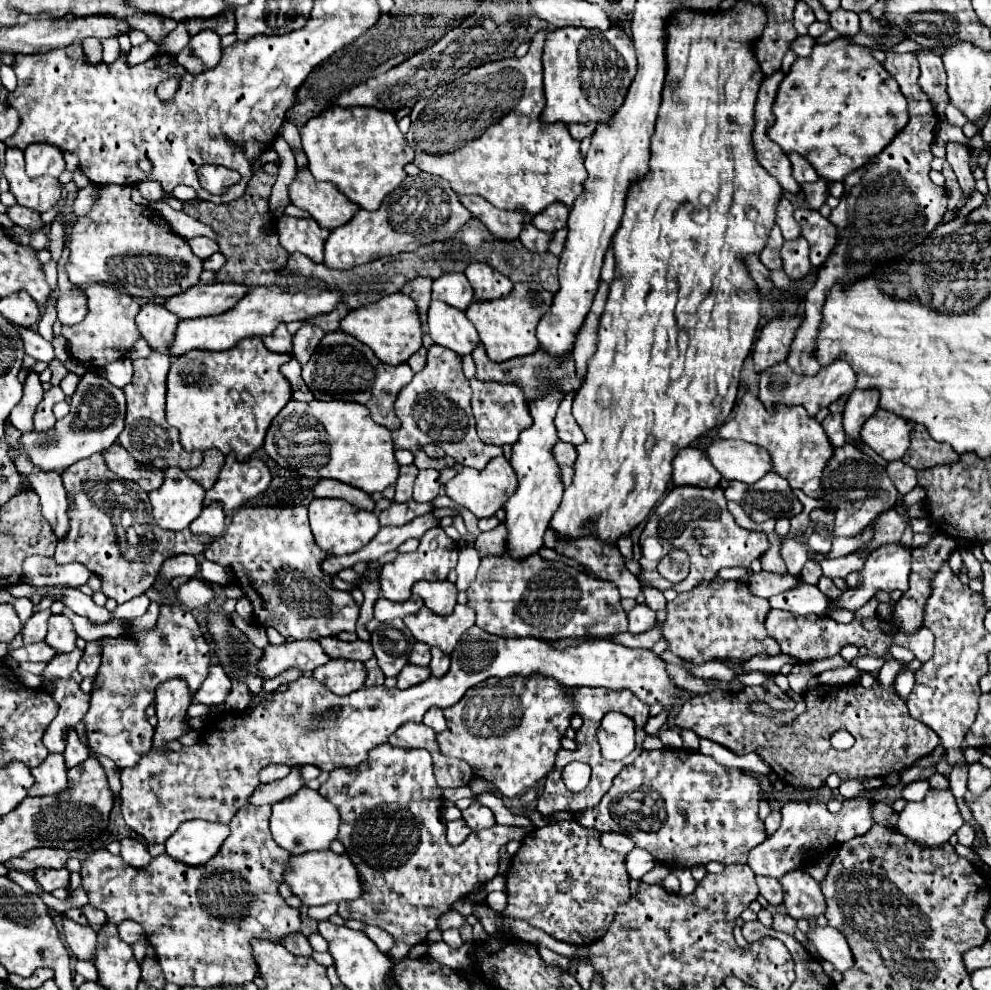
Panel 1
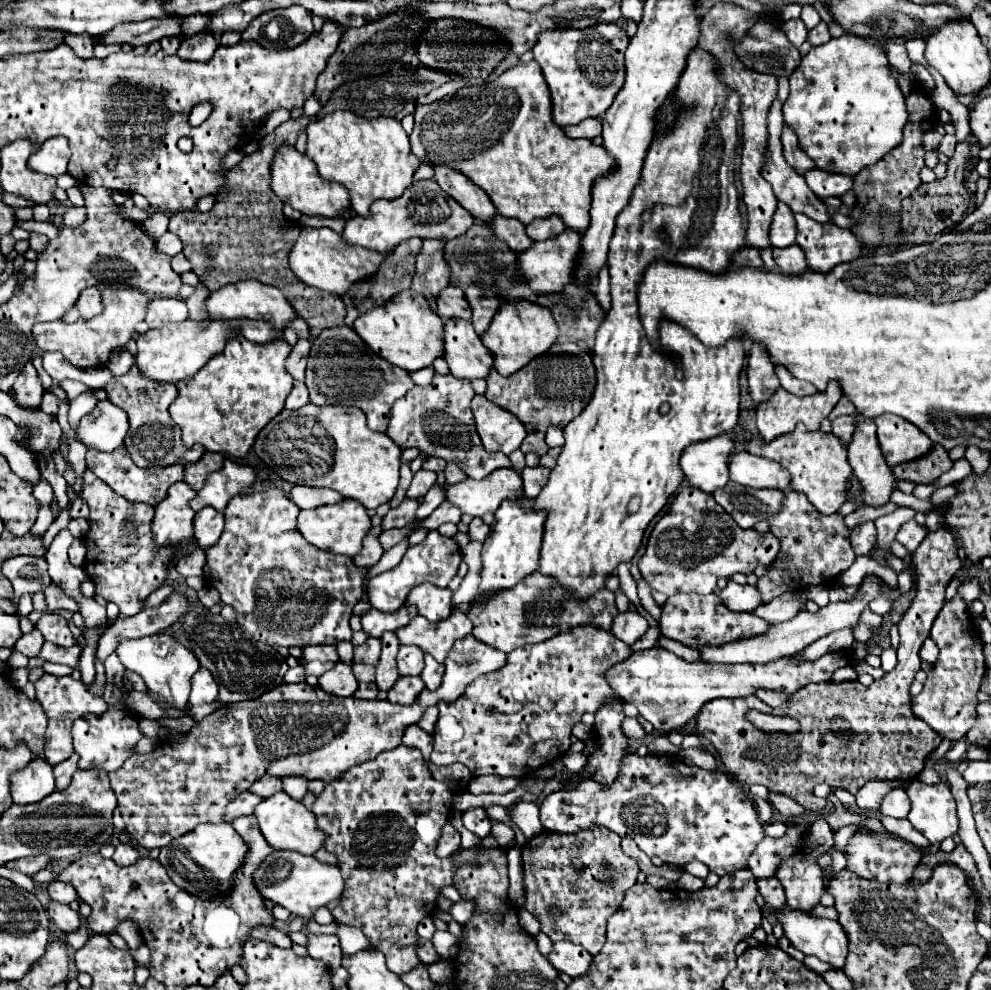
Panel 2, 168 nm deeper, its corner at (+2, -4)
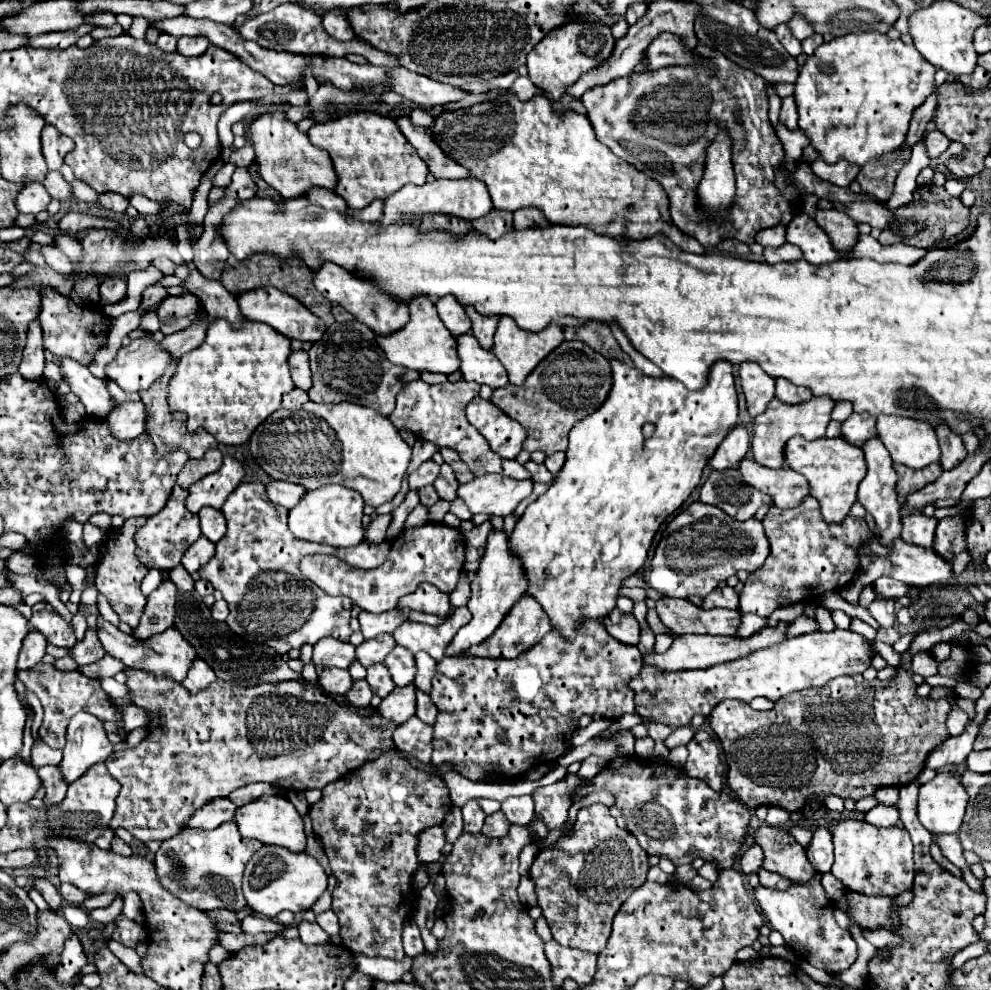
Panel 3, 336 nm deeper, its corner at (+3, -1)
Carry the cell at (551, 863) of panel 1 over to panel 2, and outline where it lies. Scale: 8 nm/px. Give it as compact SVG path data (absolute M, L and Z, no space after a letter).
M597 827L593 831L579 831L577 835L557 835L557 833L541 833L535 839L527 841L531 847L527 849L523 845L523 889L525 889L525 905L523 909L529 911L533 917L539 919L541 931L553 941L571 941L581 947L585 947L591 955L597 955L605 943L605 921L617 907L621 905L625 893L635 885L639 865L635 859L627 857L619 843L621 837L613 835L611 831L605 831L603 827Z

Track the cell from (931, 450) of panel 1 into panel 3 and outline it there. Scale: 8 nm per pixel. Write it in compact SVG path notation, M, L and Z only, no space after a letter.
M934 462L922 470L912 470L912 468L906 468L904 464L894 464L894 470L898 474L898 484L896 484L898 496L914 494L920 488L924 488L926 484L934 482L942 474L942 468L938 462Z

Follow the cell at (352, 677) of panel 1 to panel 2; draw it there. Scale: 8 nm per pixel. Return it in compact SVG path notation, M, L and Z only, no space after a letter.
M339 661L337 667L329 669L325 675L319 677L319 687L329 695L351 697L357 691L357 679L351 671L351 665Z

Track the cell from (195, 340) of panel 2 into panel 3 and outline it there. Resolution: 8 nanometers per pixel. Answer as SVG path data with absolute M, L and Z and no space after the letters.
M134 338L128 346L120 348L116 358L106 366L106 380L116 382L126 392L140 392L150 388L170 362L172 356L160 348L160 342Z

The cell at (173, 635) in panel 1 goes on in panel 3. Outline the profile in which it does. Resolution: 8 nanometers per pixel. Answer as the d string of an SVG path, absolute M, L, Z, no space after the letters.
M86 712L74 715L68 724L64 758L60 774L66 784L78 780L90 766L104 762L112 754L112 744L106 738L102 722Z

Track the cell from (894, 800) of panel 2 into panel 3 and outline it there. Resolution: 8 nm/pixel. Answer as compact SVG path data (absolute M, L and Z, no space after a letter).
M884 804L874 806L874 808L864 816L864 822L866 822L866 824L878 826L878 828L894 826L896 820L898 820L898 810L896 810L896 806L884 806Z

